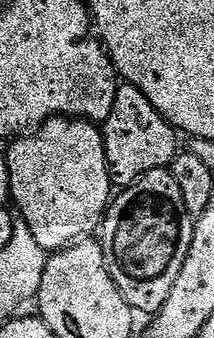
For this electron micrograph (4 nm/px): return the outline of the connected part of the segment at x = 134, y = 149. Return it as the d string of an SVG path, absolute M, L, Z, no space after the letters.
M122 82L115 93L115 105L111 105L111 117L103 124L105 156L109 166L109 178L117 189L130 187L142 179L151 169L168 168L179 153L178 132L147 101L147 97L135 85Z

